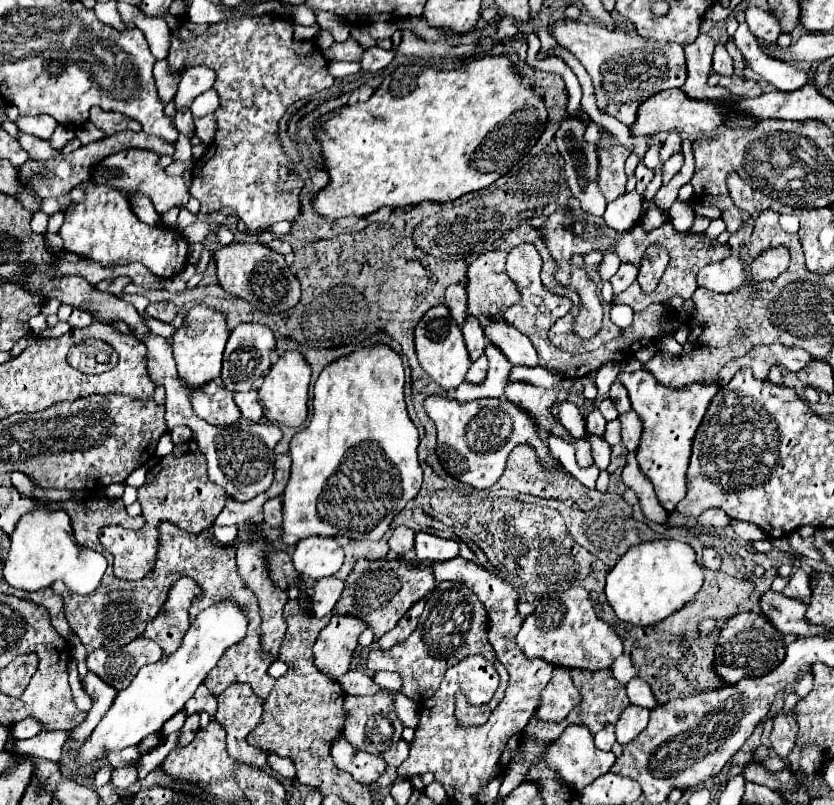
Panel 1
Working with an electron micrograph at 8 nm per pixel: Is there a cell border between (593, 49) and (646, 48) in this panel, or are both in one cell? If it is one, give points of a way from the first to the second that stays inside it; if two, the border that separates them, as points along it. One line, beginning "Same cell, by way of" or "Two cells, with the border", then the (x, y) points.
Same cell, by way of (630, 45)

